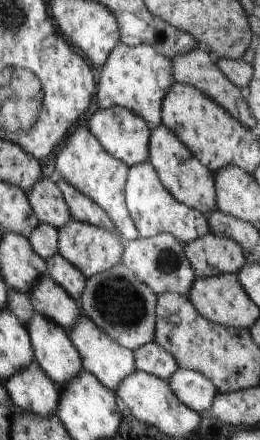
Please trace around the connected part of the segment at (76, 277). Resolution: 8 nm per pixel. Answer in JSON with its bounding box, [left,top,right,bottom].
[46,252,87,303]

